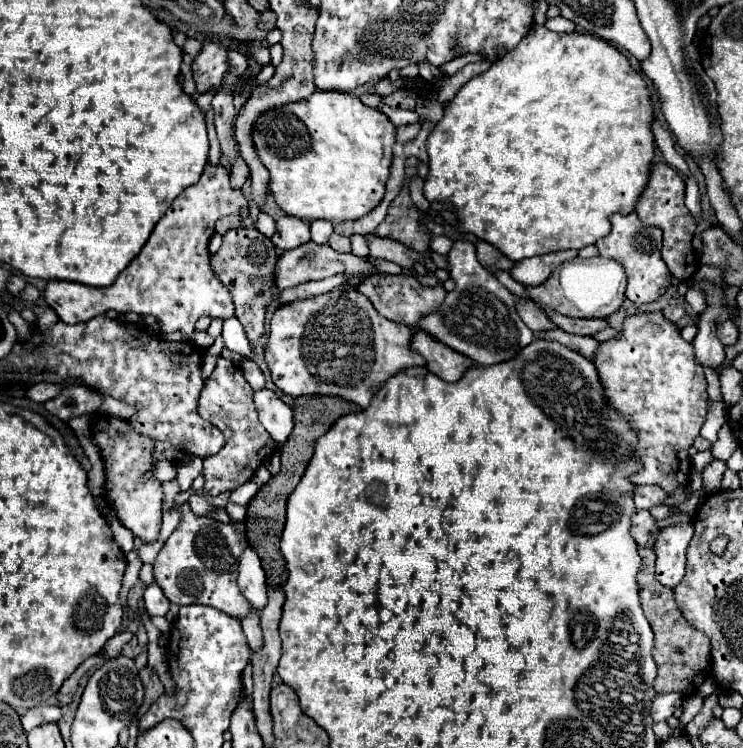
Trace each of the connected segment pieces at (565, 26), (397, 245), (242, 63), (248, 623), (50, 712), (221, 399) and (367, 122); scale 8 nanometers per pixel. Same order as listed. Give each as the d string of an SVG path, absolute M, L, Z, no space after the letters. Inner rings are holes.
M558 16L558 18L550 18L550 20L546 22L546 28L548 28L548 30L554 30L554 32L574 32L576 24L572 24L570 20Z
M368 234L368 246L370 246L370 256L372 258L384 258L384 260L392 260L396 264L400 264L402 268L412 268L414 262L418 260L418 254L410 248L406 248L402 242L394 242L394 240L384 240L378 236Z
M230 50L228 52L228 56L230 56L230 64L234 66L234 76L242 76L244 74L244 70L248 68L248 62L246 62L246 58L242 56L242 54L236 54L234 50Z
M252 610L248 616L244 616L240 620L242 624L242 632L250 644L252 650L258 650L262 646L262 630L260 630L260 614L258 610Z
M36 706L36 708L30 708L26 710L22 716L22 728L26 732L30 732L32 728L40 726L40 724L46 724L46 722L58 722L60 720L60 708L58 706Z
M220 356L218 364L216 364L214 372L210 374L210 378L206 380L206 384L200 392L200 400L198 400L198 414L202 418L206 418L208 422L212 422L226 436L224 448L214 456L204 458L204 470L202 470L204 492L210 496L230 492L230 490L242 486L244 482L248 482L254 476L254 472L258 470L258 466L264 464L264 460L278 450L278 444L270 438L270 434L262 428L262 424L258 420L258 414L256 414L256 408L252 402L252 394L254 394L254 390L242 376L242 370L236 364L232 364L230 360Z
M316 90L306 100L270 108L258 116L252 128L252 142L258 158L270 172L270 194L280 210L308 222L318 218L344 222L362 218L382 200L392 162L392 144L396 142L396 128L382 112L364 106L348 92Z

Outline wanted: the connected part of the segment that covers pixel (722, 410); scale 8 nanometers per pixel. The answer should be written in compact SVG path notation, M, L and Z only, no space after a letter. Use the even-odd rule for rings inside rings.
M708 400L708 416L706 416L706 422L700 430L700 436L714 442L716 440L716 432L722 428L722 424L726 424L726 406L724 402L712 402Z

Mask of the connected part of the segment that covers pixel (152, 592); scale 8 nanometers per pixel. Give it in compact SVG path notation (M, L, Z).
M150 584L146 590L144 590L144 606L146 606L146 612L150 616L166 616L168 612L168 598L162 594L162 590L158 588L158 584Z

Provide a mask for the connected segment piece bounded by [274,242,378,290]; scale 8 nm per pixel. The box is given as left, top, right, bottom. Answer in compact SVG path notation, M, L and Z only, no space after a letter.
M306 242L300 248L294 248L290 252L284 252L282 256L278 256L278 268L274 272L274 286L284 290L284 288L298 286L302 282L322 280L322 278L328 278L334 274L346 274L346 278L358 278L358 276L372 276L378 272L372 268L368 258L358 258L354 254L340 254L340 252L332 250L328 244Z

